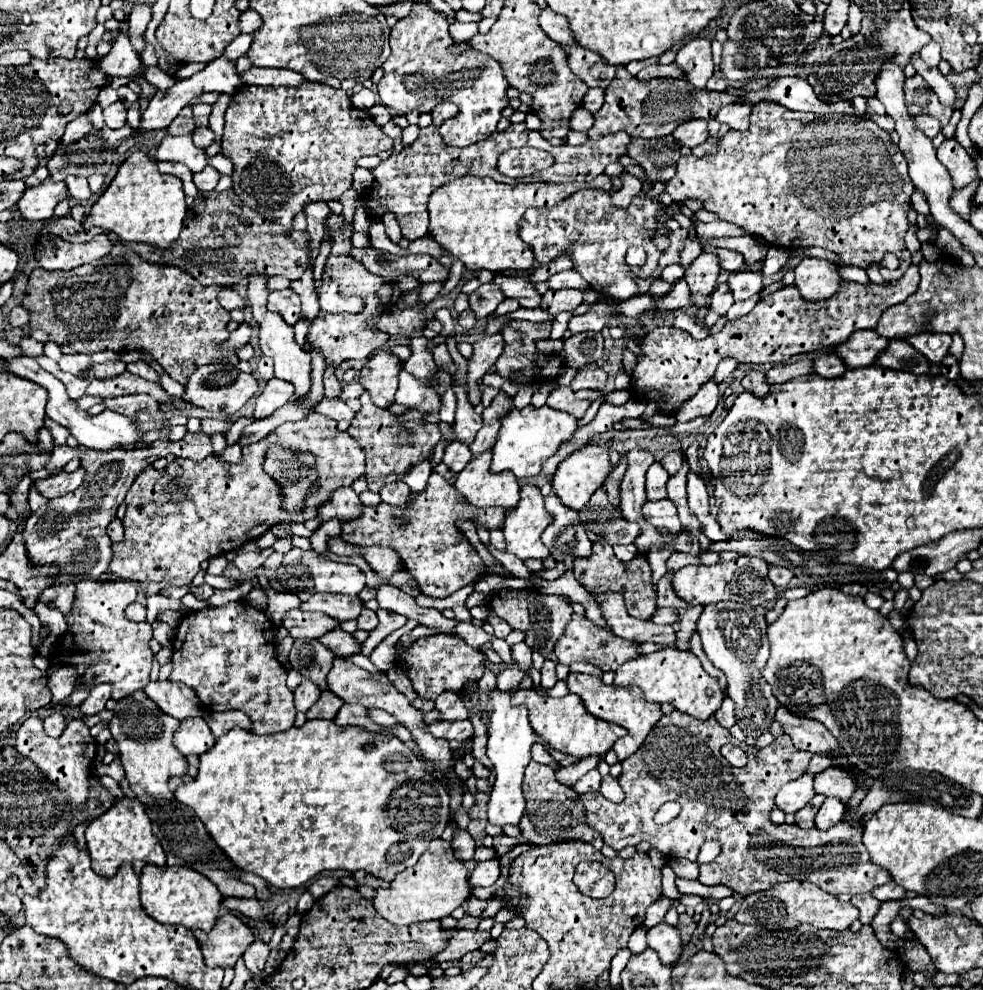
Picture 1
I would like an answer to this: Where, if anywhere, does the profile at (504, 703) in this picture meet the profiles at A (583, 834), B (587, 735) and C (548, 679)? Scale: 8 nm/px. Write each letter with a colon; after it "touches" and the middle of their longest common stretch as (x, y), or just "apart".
A: touches (522, 793)
B: touches (526, 709)
C: apart

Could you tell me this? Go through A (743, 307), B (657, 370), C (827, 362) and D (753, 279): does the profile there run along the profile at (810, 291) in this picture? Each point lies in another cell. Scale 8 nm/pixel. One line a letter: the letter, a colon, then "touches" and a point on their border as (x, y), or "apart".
A: apart
B: touches (817, 299)
C: apart
D: apart

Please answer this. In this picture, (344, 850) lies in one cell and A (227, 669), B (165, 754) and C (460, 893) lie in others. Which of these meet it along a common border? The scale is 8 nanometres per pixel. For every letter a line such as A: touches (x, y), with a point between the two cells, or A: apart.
A: touches (271, 733)
B: touches (208, 831)
C: touches (417, 861)

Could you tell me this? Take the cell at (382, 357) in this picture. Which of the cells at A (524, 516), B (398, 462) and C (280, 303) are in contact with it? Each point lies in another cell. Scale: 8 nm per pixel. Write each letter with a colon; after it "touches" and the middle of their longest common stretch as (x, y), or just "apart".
A: apart
B: touches (374, 403)
C: apart

